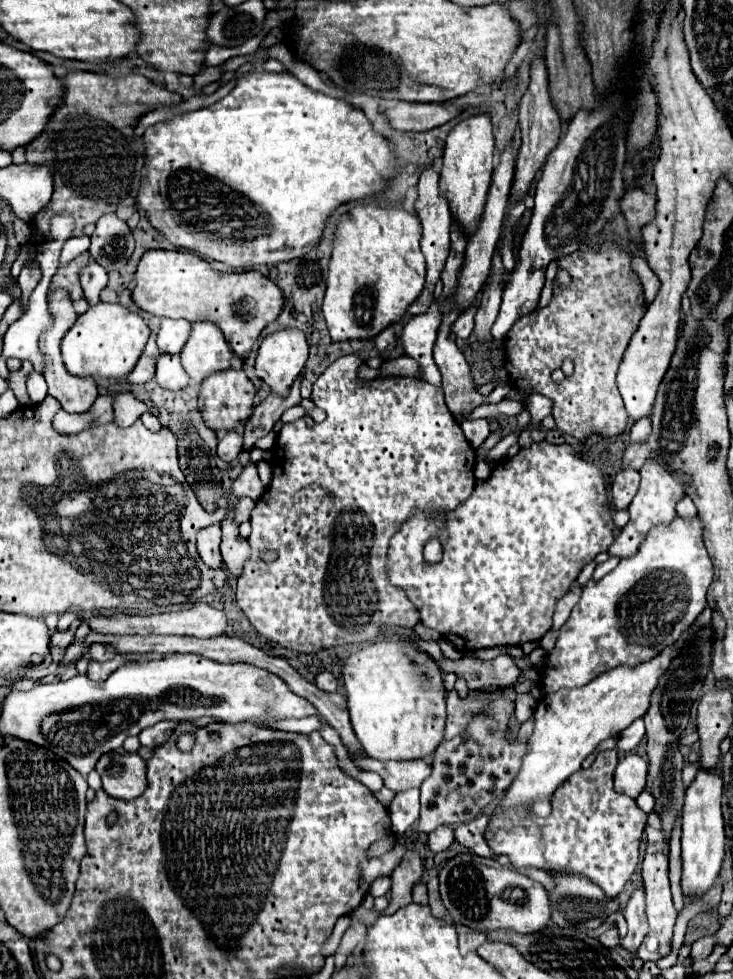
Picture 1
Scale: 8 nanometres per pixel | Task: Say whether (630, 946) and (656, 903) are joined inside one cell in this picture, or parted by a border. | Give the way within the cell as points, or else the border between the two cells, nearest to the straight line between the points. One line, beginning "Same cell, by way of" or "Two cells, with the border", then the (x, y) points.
Two cells, with the border (637, 951), (641, 947), (641, 944), (643, 943), (645, 936), (647, 936), (648, 934), (645, 891), (643, 887)

